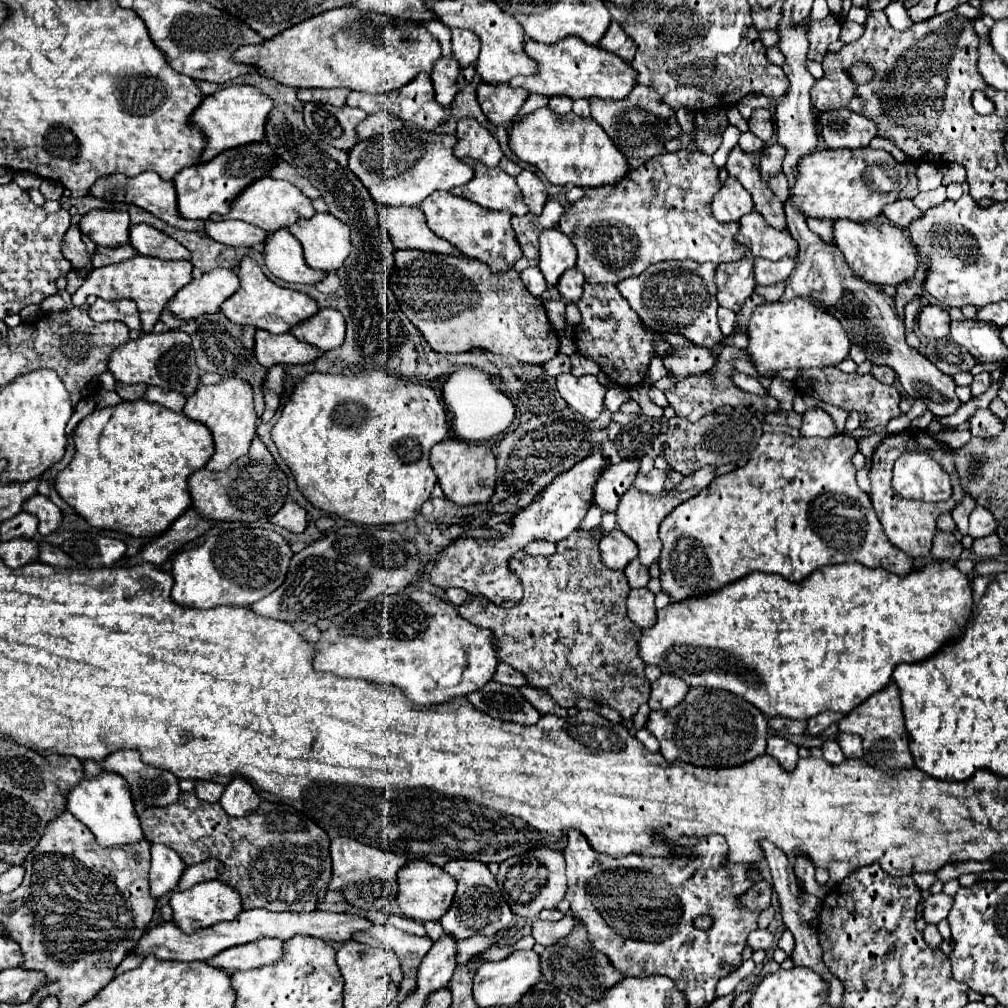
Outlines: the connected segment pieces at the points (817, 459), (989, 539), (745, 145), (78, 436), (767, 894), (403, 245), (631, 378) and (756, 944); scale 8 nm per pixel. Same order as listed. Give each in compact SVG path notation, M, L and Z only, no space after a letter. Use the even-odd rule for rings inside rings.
M765 433L747 465L727 475L719 475L707 489L663 519L659 529L663 543L659 579L663 591L671 595L671 601L681 601L691 595L705 595L709 589L715 591L753 571L777 573L787 581L801 581L823 565L847 561L907 577L915 569L915 559L907 557L887 541L869 495L857 487L855 467L851 463L855 453L857 441L847 433L829 439L795 439L783 433Z
M993 533L993 535L987 535L987 537L975 539L971 551L973 551L977 557L981 557L981 559L991 559L991 557L997 557L997 555L1003 551L1003 543L1001 543L999 537Z
M751 131L747 133L741 133L741 139L739 139L739 147L745 151L745 153L757 153L763 149L763 141L759 137L755 137Z
M145 399L93 411L73 431L75 457L55 477L57 493L93 527L121 531L133 537L159 537L171 523L191 507L187 479L211 459L215 445L209 427L175 413L167 407L153 405Z
M767 881L757 883L753 889L749 889L743 897L737 897L739 905L743 905L745 909L755 909L755 911L763 911L771 905L771 885Z
M379 207L377 213L383 231L391 237L397 249L425 249L443 255L455 253L455 257L467 257L427 227L425 215L419 207Z
M583 285L583 297L577 301L581 311L581 323L575 327L575 345L577 351L589 359L593 359L601 371L617 385L631 389L645 379L649 369L649 361L653 357L667 357L671 345L653 331L647 331L639 321L639 315L627 305L627 299L619 293L615 285Z
M755 929L749 933L747 937L747 947L751 947L751 951L757 951L757 949L767 949L773 945L773 935L765 929Z

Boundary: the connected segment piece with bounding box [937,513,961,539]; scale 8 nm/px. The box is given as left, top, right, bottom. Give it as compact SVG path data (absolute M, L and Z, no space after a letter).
M947 513L947 515L941 515L941 517L937 519L937 527L943 529L943 531L949 531L949 533L953 533L957 539L961 539L961 533L957 531L955 521L953 521L953 517L951 517L949 513Z

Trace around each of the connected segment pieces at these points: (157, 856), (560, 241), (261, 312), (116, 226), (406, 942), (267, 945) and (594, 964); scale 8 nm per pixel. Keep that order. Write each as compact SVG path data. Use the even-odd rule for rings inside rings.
M151 845L149 891L155 899L173 891L183 871L185 871L185 863L173 849L165 845Z
M545 229L539 235L539 243L541 243L541 261L539 261L539 269L545 275L549 287L557 285L559 277L575 267L577 263L577 253L575 253L575 245L571 243L571 239L567 235L563 235L557 229Z
M251 257L241 259L237 275L241 279L241 287L237 289L237 293L231 299L227 299L221 305L221 311L233 323L253 325L257 329L265 329L271 333L283 333L283 331L291 331L295 325L303 323L305 319L313 317L319 311L315 299L311 299L309 295L287 289L287 287L279 287L277 283L267 279L265 273L261 271L261 267Z
M91 209L81 217L81 233L97 245L115 247L129 243L129 213L115 209Z
M373 925L371 929L357 933L353 939L371 947L393 949L401 959L401 969L405 977L409 979L417 979L417 967L433 945L429 937L415 937L391 925Z
M263 937L259 941L237 945L231 949L225 949L217 957L209 961L209 965L215 965L219 969L225 969L229 973L239 969L255 969L263 965L271 965L283 957L285 943L277 937Z
M569 913L569 915L575 919L575 929L567 937L563 937L563 941L557 941L557 945L545 947L545 951L539 955L541 973L551 985L555 985L559 991L567 993L579 1005L585 1007L587 1003L599 999L609 987L619 983L623 979L623 975L611 965L611 961L603 953L593 949L583 921L579 921L579 917L575 917L573 913Z

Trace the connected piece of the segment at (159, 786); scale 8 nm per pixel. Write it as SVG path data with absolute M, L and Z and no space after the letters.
M133 749L111 753L103 759L101 767L119 773L129 783L133 801L145 807L167 807L179 797L179 779L173 773L145 765Z

